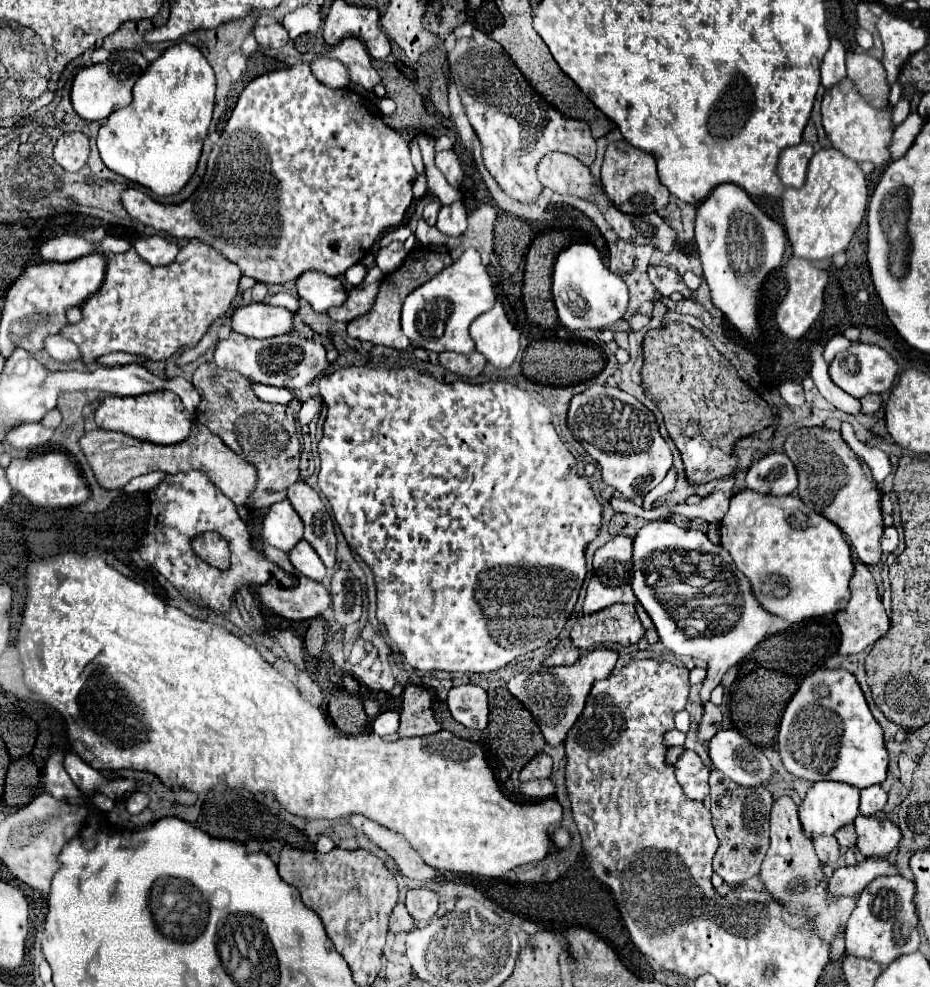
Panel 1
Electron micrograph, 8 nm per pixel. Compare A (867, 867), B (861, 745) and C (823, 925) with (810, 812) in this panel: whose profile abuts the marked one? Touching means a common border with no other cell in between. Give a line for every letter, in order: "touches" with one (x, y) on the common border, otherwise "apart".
A: apart
B: touches (837, 781)
C: touches (800, 825)

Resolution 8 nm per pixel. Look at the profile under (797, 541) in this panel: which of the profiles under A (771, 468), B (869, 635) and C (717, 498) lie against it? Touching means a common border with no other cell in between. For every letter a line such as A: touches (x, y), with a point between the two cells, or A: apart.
A: touches (769, 493)
B: touches (849, 590)
C: touches (726, 512)

